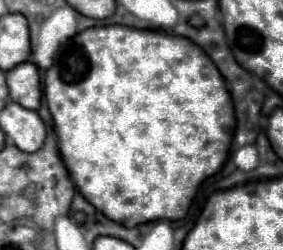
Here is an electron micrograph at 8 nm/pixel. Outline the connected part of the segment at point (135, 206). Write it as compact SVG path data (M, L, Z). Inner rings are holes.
M120 24L86 28L58 50L44 82L60 154L70 178L96 210L126 228L152 220L184 218L202 180L219 172L228 159L236 128L232 96L216 64L184 36Z

